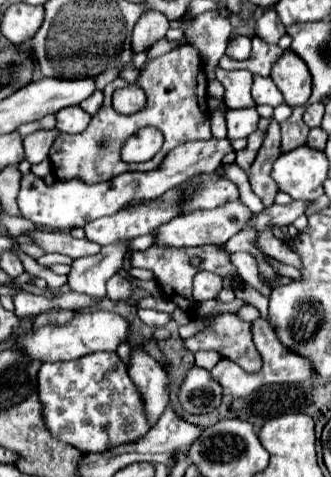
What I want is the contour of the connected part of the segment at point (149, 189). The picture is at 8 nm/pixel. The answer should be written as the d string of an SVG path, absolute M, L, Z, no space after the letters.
M210 139L210 141L192 141L186 145L180 145L168 153L164 163L148 173L132 173L126 171L110 181L104 183L84 183L82 179L54 179L52 183L46 183L44 179L36 177L34 173L22 175L20 181L20 191L18 191L18 205L24 205L26 219L30 219L36 227L40 229L50 229L50 231L72 231L74 227L84 227L86 223L104 217L104 215L114 215L122 211L134 197L160 197L166 189L172 189L174 185L186 181L198 171L210 173L216 171L222 165L222 157L226 153L234 151L228 139Z

